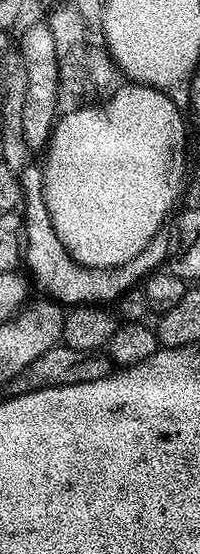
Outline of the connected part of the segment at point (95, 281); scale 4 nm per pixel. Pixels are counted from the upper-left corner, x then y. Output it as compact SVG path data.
M40 166L20 168L19 178L23 196L23 263L24 266L29 266L28 274L36 290L38 287L39 290L46 291L49 294L46 296L52 302L68 305L70 308L116 304L132 287L148 279L166 262L161 255L153 255L153 251L149 251L149 255L136 253L131 260L114 267L88 267L80 264L64 247L53 228L47 201L44 199L42 168Z

